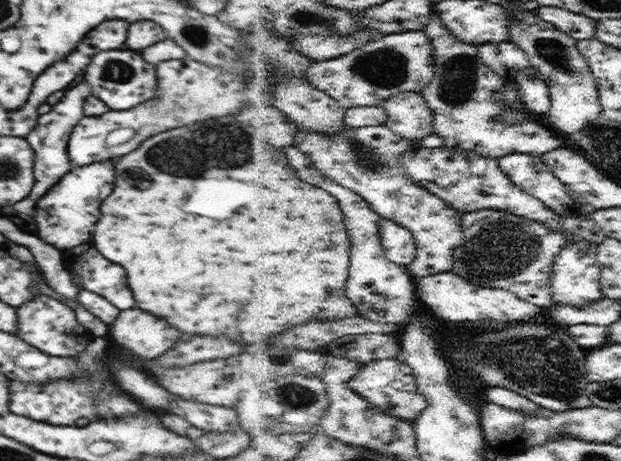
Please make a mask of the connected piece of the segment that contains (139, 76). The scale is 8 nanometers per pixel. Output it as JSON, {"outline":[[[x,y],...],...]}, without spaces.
{"outline":[[[103,51],[97,53],[89,65],[89,81],[93,95],[115,111],[131,109],[151,99],[157,91],[156,65],[143,61],[141,55],[135,51]]]}

